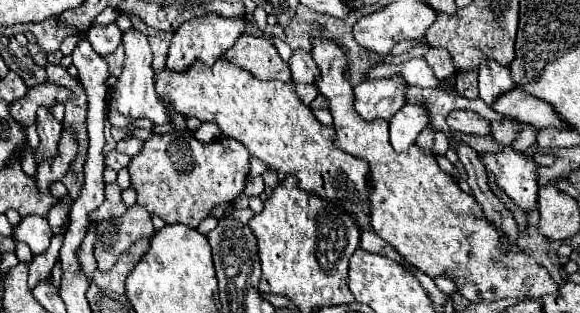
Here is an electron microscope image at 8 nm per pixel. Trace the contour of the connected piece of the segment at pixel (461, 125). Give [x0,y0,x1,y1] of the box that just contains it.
[447,110,489,136]

